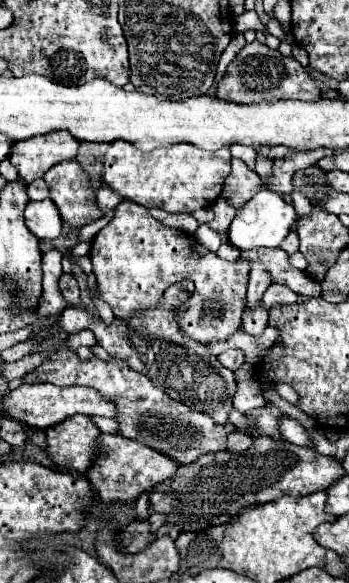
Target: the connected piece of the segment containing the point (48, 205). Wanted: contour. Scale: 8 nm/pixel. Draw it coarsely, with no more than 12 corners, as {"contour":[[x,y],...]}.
{"contour":[[51,198],[29,202],[27,228],[41,240],[61,234],[63,220]]}

